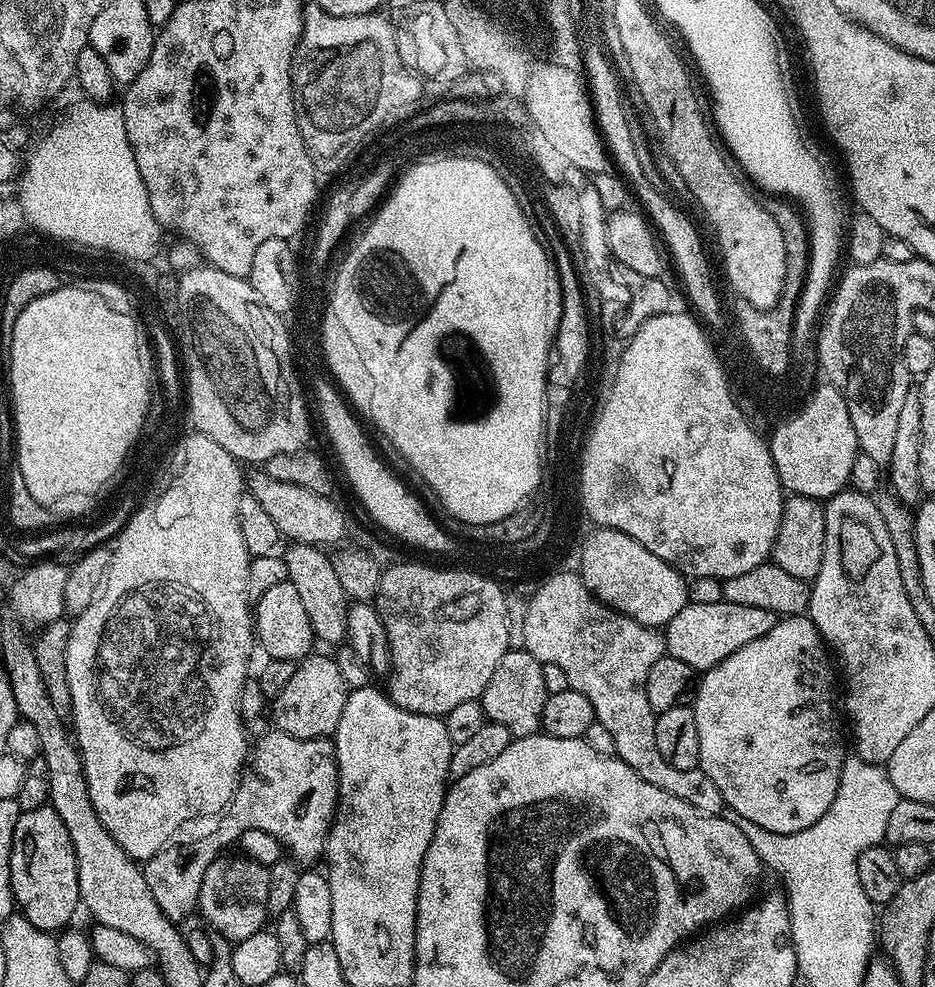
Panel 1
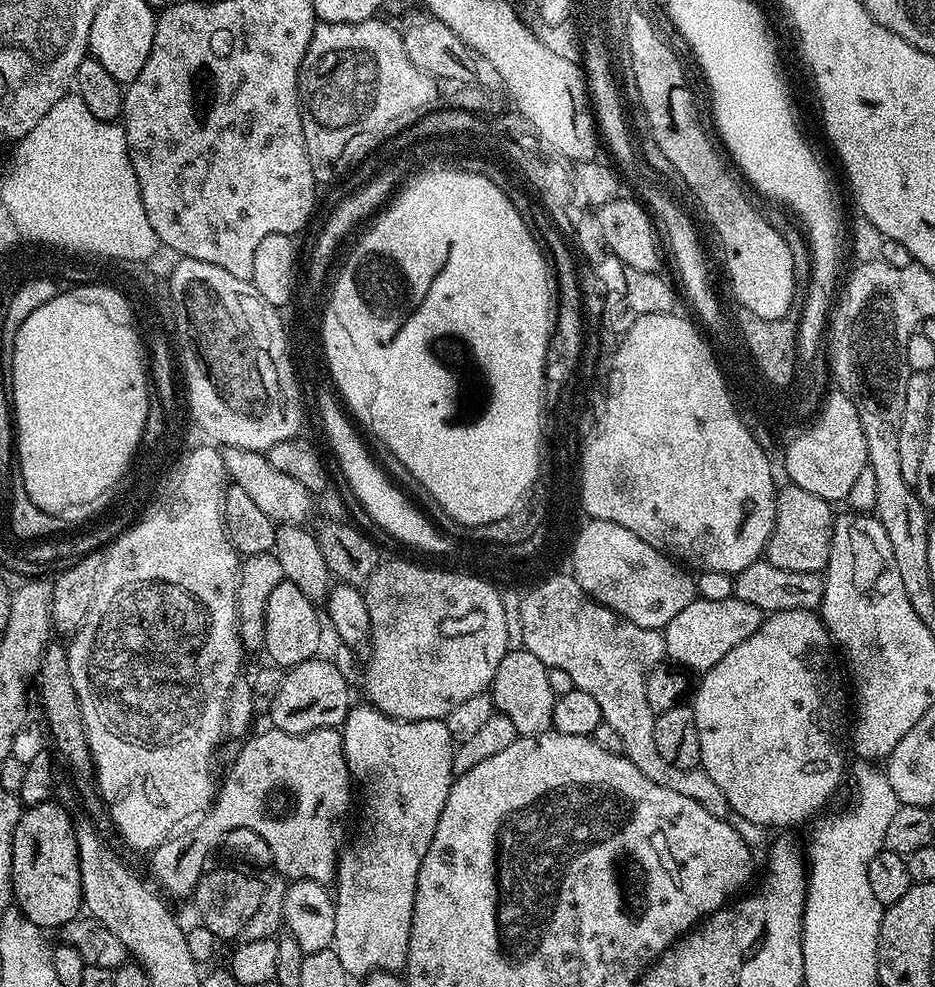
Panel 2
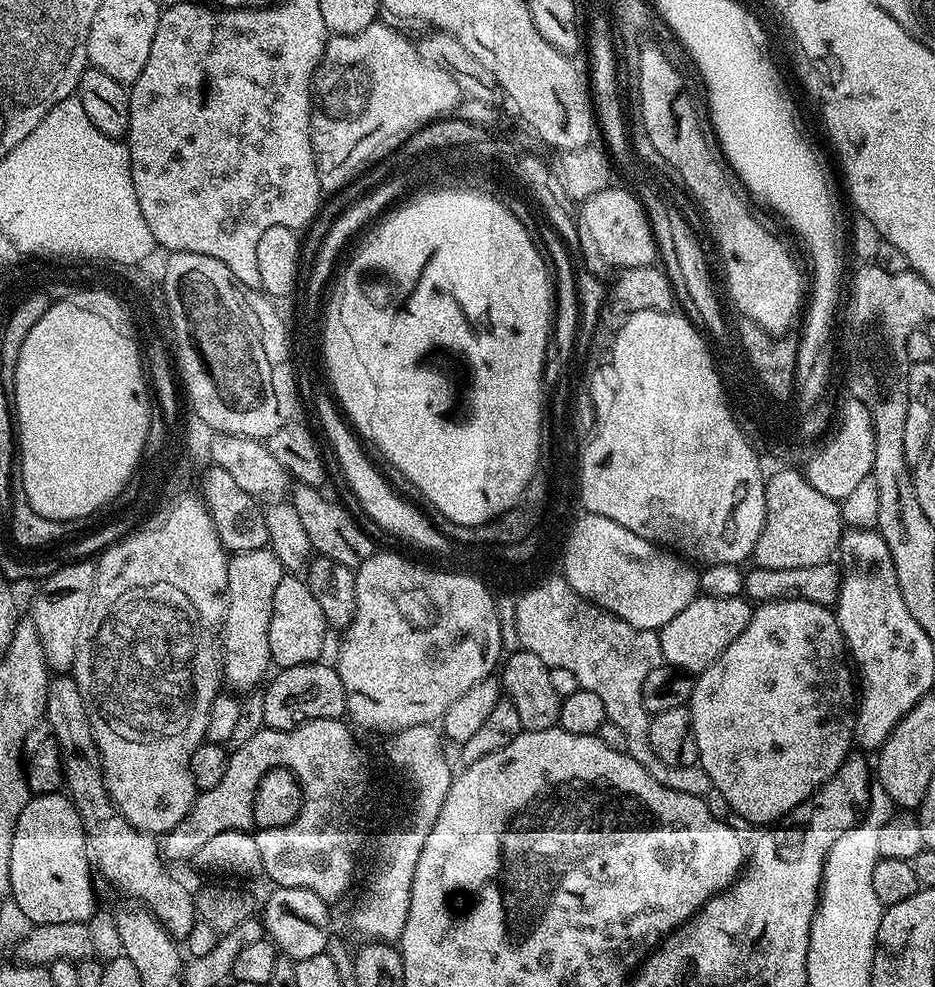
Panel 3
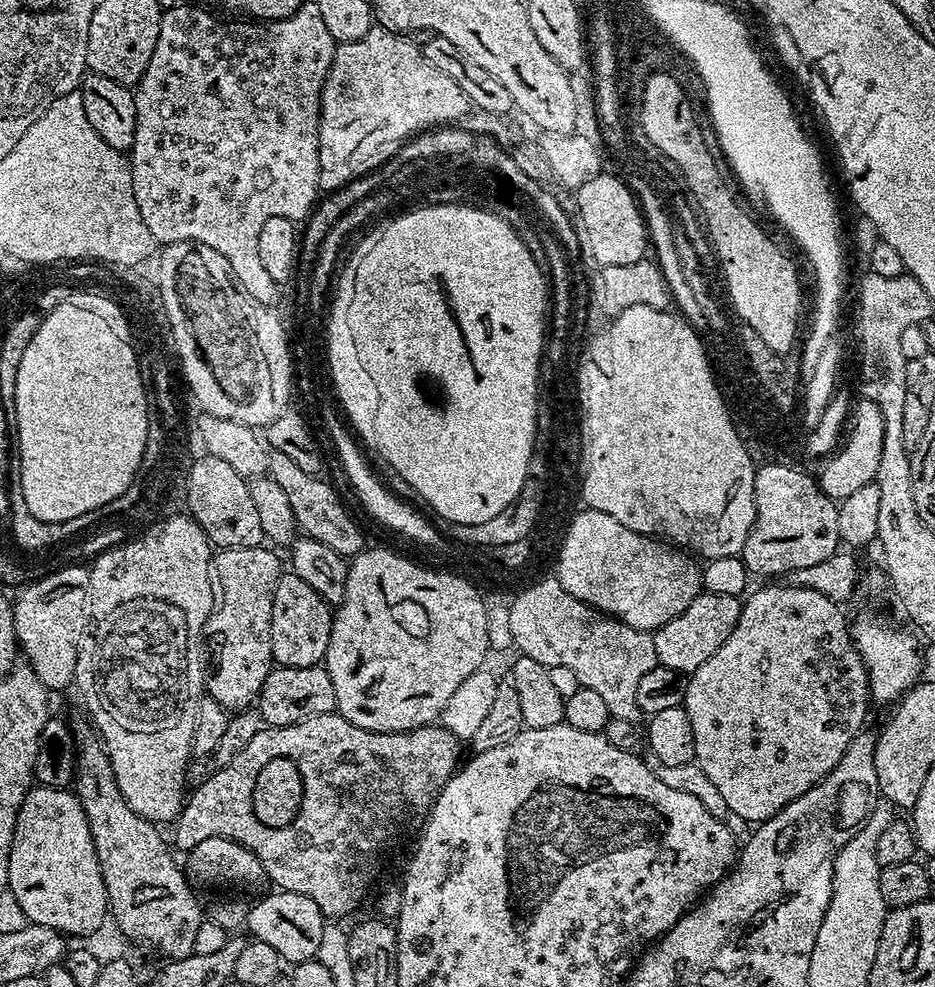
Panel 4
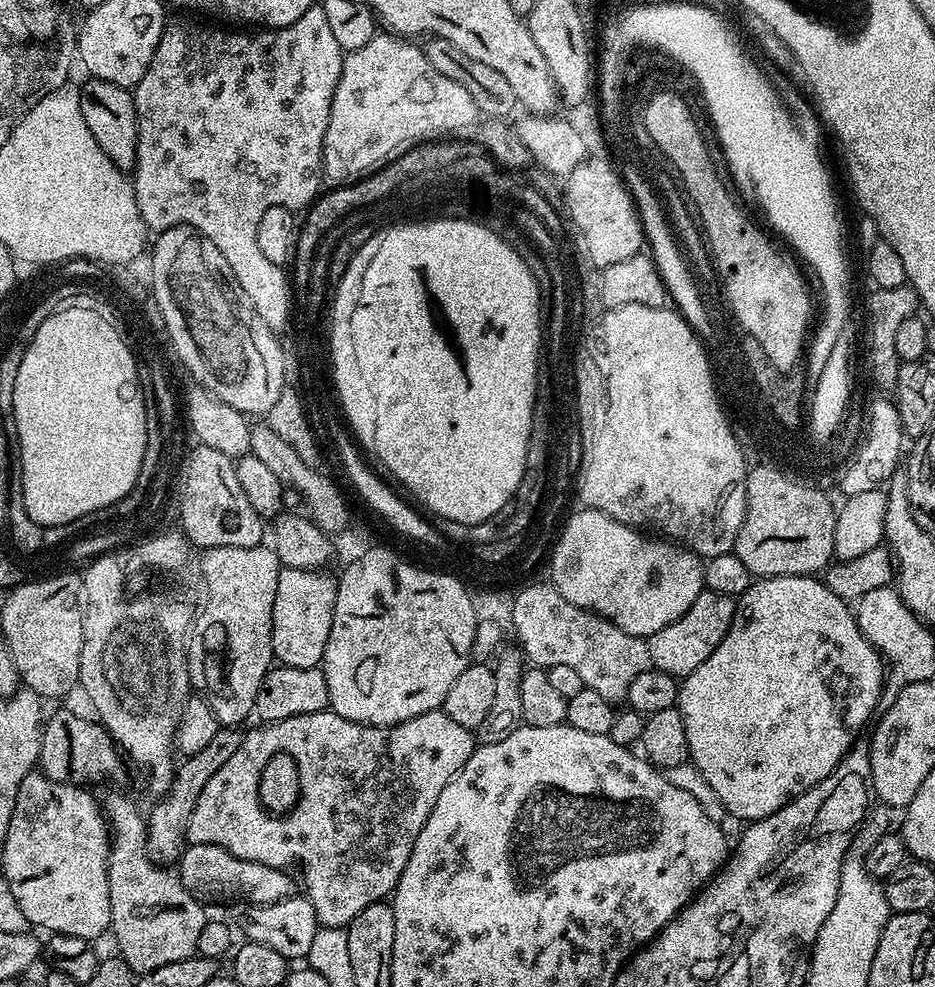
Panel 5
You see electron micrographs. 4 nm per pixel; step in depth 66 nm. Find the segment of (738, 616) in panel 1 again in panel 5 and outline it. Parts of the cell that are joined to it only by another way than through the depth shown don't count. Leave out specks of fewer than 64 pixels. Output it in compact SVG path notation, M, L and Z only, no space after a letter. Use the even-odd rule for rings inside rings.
M707 590L700 592L698 598L694 598L694 606L690 606L682 618L658 630L658 634L647 637L652 667L677 678L686 677L698 670L698 666L702 666L702 662L714 654L718 642L726 638L735 613L736 600L733 597Z

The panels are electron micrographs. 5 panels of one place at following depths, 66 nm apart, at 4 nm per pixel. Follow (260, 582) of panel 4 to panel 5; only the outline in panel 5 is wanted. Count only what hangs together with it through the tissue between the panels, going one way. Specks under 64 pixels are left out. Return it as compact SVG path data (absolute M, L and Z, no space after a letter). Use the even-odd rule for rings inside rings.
M226 546L225 548L209 548L203 553L204 556L204 584L208 587L208 601L204 604L204 613L200 617L195 617L194 632L196 637L189 639L186 644L186 659L188 661L188 677L192 679L192 688L199 699L206 701L210 710L214 714L217 725L220 726L240 726L243 720L253 715L256 707L256 695L258 686L262 678L266 678L268 669L273 667L274 657L272 654L272 611L274 610L274 590L278 590L278 574L281 570L281 562L276 557L275 551L271 547L261 546L259 548L235 548Z

